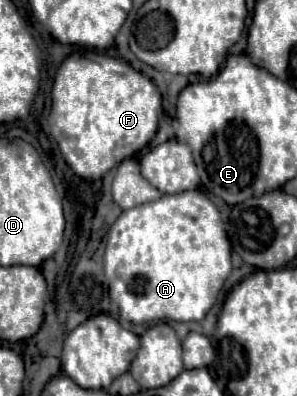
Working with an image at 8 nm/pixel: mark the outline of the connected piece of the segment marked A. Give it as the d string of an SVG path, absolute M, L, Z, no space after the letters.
M183 191L123 211L109 229L103 265L109 297L119 303L121 319L131 323L155 319L201 321L231 273L231 243L215 203L201 191Z

